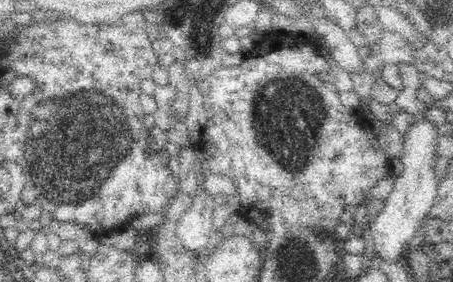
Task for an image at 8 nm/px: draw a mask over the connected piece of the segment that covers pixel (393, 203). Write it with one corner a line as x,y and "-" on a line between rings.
415,117
414,124
409,127
405,141
405,164
401,176
394,180
394,188
384,200
383,208
376,214
372,214
370,223
375,252
379,258
387,262
399,262
404,257
409,240
417,232
421,220
427,216
427,212
433,206
433,200
437,196
437,180
433,170
435,160
435,148
437,148
437,123
430,120
421,120

